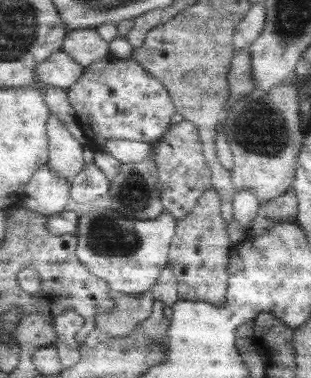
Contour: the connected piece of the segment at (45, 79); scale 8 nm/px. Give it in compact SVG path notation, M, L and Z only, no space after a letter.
M61 50L39 63L37 73L39 82L43 85L67 90L83 76L84 69L79 62Z

